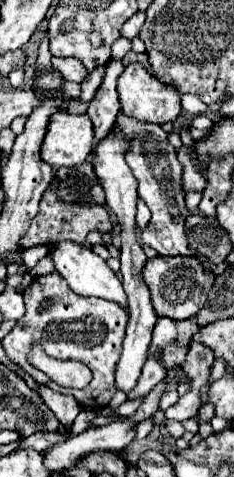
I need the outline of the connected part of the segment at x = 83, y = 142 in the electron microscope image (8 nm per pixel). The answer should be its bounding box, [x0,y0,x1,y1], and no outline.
[41,112,93,168]

